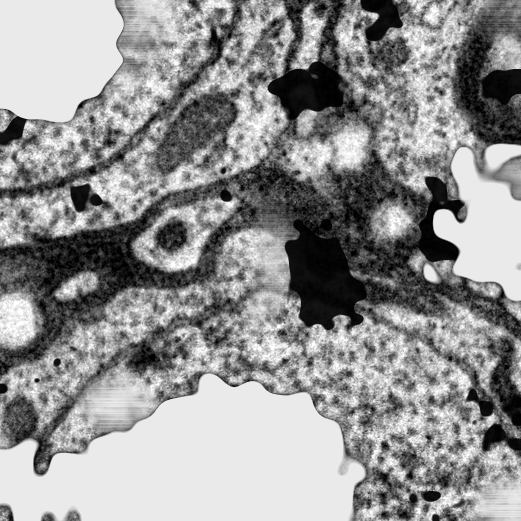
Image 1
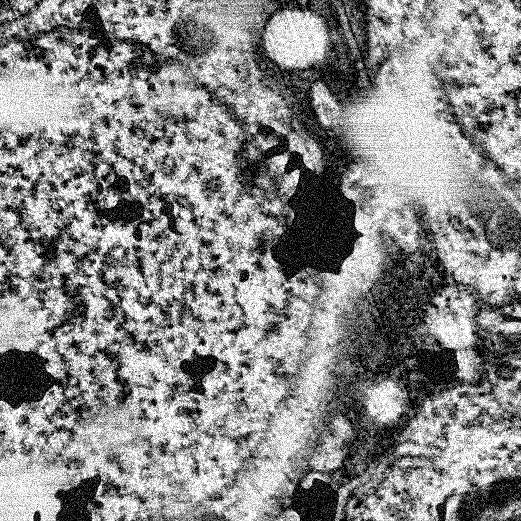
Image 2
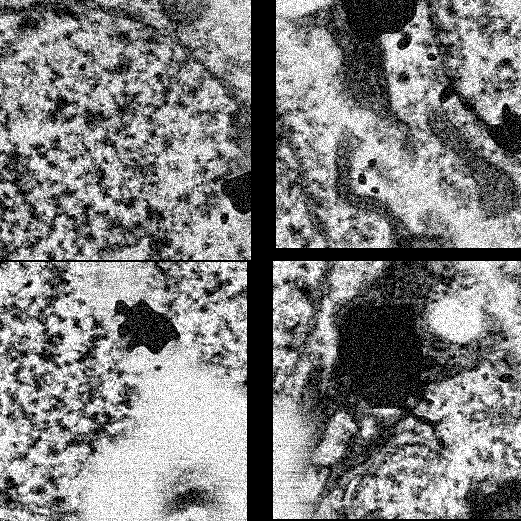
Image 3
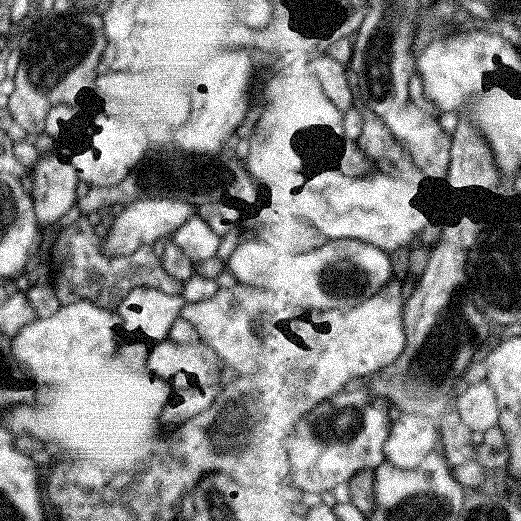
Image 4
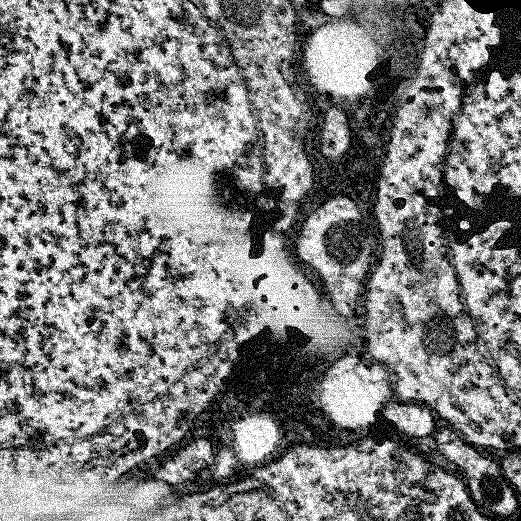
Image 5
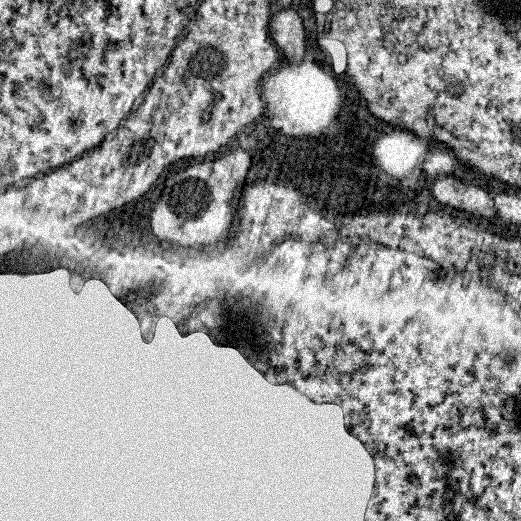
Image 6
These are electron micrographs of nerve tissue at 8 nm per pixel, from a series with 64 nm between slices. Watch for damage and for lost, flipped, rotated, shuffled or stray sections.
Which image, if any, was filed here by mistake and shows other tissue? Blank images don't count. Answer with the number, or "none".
4

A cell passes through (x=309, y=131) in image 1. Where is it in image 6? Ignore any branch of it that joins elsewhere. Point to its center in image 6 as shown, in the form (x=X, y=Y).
(x=287, y=28)

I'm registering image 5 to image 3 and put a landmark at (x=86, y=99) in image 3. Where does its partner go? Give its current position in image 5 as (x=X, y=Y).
(x=120, y=57)

